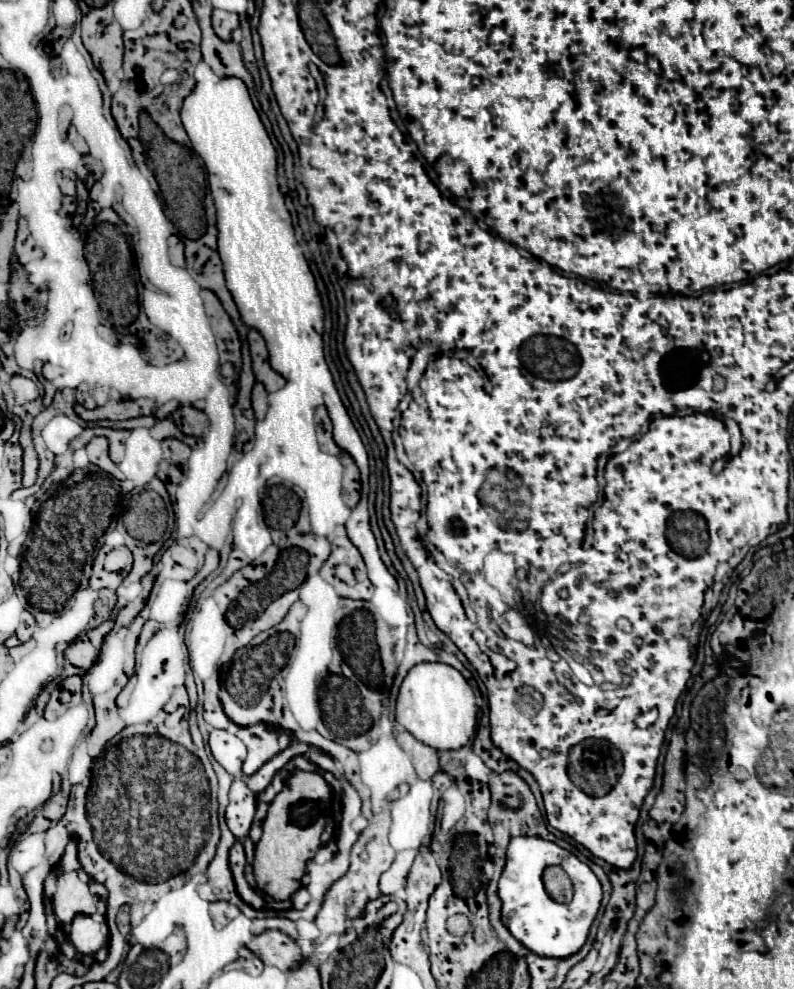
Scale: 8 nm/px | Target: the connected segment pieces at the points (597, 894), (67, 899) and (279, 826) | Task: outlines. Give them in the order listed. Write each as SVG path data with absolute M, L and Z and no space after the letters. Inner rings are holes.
M514 836L510 840L506 866L498 882L498 896L502 900L502 912L508 916L506 924L516 940L520 940L528 950L540 956L566 958L578 952L588 938L588 930L600 908L602 884L588 864L584 864L572 852L560 848L558 844L540 836ZM552 864L564 866L564 870L572 878L574 898L568 904L554 902L544 888L542 874Z
M78 872L62 874L54 892L54 914L60 920L60 924L70 924L78 914L92 916L94 912L94 896L90 894L88 884L80 880Z
M296 770L292 778L286 782L284 790L272 800L268 814L262 822L264 834L256 844L254 860L254 880L256 888L262 894L274 900L288 900L302 886L306 864L322 846L320 836L324 832L326 818L332 810L330 798L332 790L318 772Z

